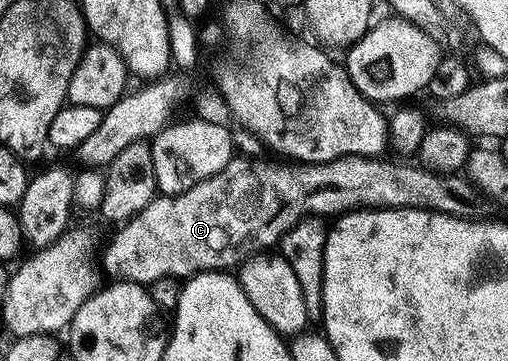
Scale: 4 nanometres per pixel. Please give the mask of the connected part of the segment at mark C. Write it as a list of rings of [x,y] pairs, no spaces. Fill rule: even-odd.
[[[351,155],[350,157],[342,157],[334,161],[326,161],[325,163],[298,163],[295,161],[281,161],[276,157],[268,157],[272,159],[240,159],[234,157],[225,165],[218,173],[214,173],[214,177],[210,177],[206,181],[202,181],[198,185],[194,185],[190,189],[186,189],[181,195],[162,195],[157,194],[155,199],[150,201],[150,205],[146,205],[146,209],[142,209],[139,215],[133,215],[119,228],[120,231],[111,241],[106,251],[106,265],[112,273],[111,278],[116,281],[126,283],[142,283],[151,285],[159,279],[169,279],[171,277],[191,277],[200,274],[201,271],[228,271],[229,269],[239,268],[245,259],[249,259],[251,255],[267,252],[269,249],[275,248],[280,242],[280,238],[290,229],[294,229],[294,225],[298,225],[302,220],[309,217],[339,217],[348,214],[349,211],[359,211],[361,209],[379,209],[381,207],[405,207],[406,209],[422,209],[423,211],[443,211],[446,215],[458,215],[468,217],[473,214],[472,211],[476,207],[476,199],[478,200],[478,192],[463,174],[454,175],[438,175],[432,171],[425,170],[424,167],[413,165],[408,161],[396,161],[400,163],[391,163],[388,157],[373,157],[370,155]]]

